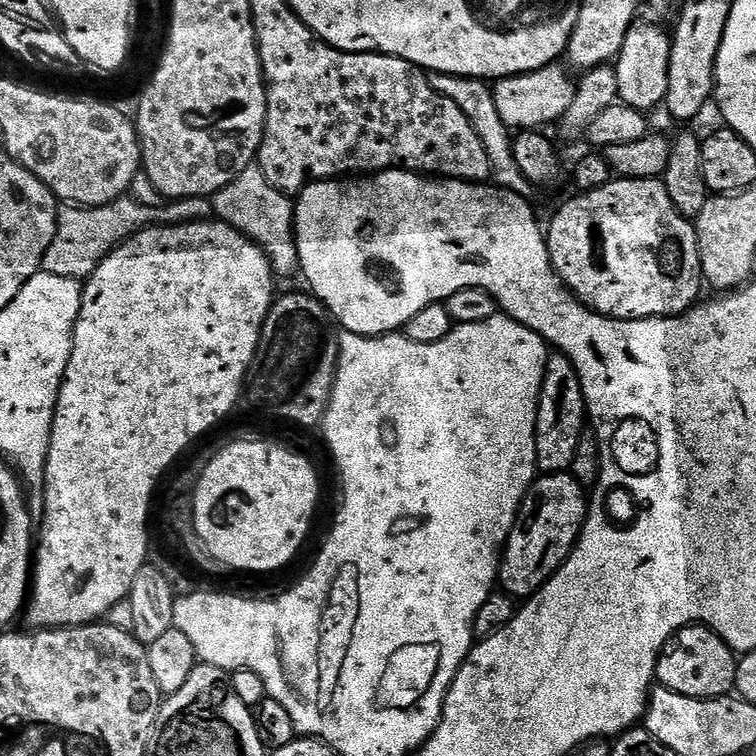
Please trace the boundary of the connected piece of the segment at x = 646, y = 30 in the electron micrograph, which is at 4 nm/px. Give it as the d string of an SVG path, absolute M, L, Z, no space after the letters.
M637 23L629 28L622 50L614 61L618 78L619 103L651 113L651 108L660 108L668 93L668 67L672 53L672 36L664 33L656 24Z

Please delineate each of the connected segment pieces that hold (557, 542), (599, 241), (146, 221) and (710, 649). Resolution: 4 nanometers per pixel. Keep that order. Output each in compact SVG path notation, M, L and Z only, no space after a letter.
M571 471L541 475L524 497L516 524L504 545L498 573L499 587L513 598L527 598L540 591L557 568L564 565L576 545L589 503L585 485L578 483Z
M616 178L601 188L595 188L589 192L580 192L576 194L573 200L566 201L553 214L552 225L547 225L546 235L552 265L562 278L562 282L577 296L580 303L588 305L593 312L599 312L602 316L611 316L614 320L646 320L658 316L678 316L689 311L701 299L702 273L700 270L700 251L696 241L696 226L689 217L683 216L676 209L674 202L670 202L670 194L666 194L663 179L625 180Z
M195 196L165 203L160 208L139 204L131 198L121 198L110 204L99 206L61 207L56 217L54 242L50 242L44 255L43 271L59 276L69 276L75 280L87 278L121 240L127 240L141 228L158 224L186 224L189 220L203 220L211 217L212 203L211 199Z
M685 626L664 645L656 663L656 680L678 694L699 700L729 695L736 686L737 653L732 653L729 641L719 631L708 626Z

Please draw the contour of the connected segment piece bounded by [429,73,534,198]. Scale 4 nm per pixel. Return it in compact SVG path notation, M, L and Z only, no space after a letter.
M433 73L429 80L432 89L438 90L444 97L450 98L466 114L471 125L474 126L475 133L482 138L487 158L490 159L493 183L499 188L509 189L522 197L529 197L529 193L534 190L533 185L525 178L514 160L512 148L514 138L511 129L505 126L501 115L498 114L492 88L485 81L477 80L475 77L454 77L444 73Z

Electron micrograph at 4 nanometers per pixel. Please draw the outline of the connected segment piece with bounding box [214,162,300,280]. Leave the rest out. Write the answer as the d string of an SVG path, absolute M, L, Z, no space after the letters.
M254 162L234 178L214 197L216 203L215 219L226 220L239 228L245 236L256 241L272 263L273 273L284 280L300 272L298 258L298 242L296 241L296 210L293 201L285 193L279 192L270 182L266 182L266 174L262 174L259 163Z

